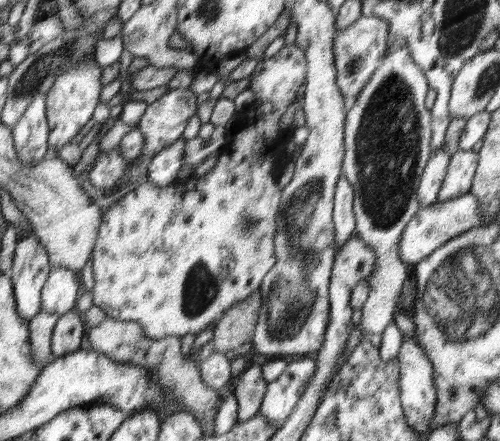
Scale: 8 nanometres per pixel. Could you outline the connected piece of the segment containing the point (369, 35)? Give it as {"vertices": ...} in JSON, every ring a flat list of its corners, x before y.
{"vertices":[[360,16,346,29,337,29,333,48,335,55,336,85,346,101,353,102,381,63,387,52,389,23,383,17]]}

